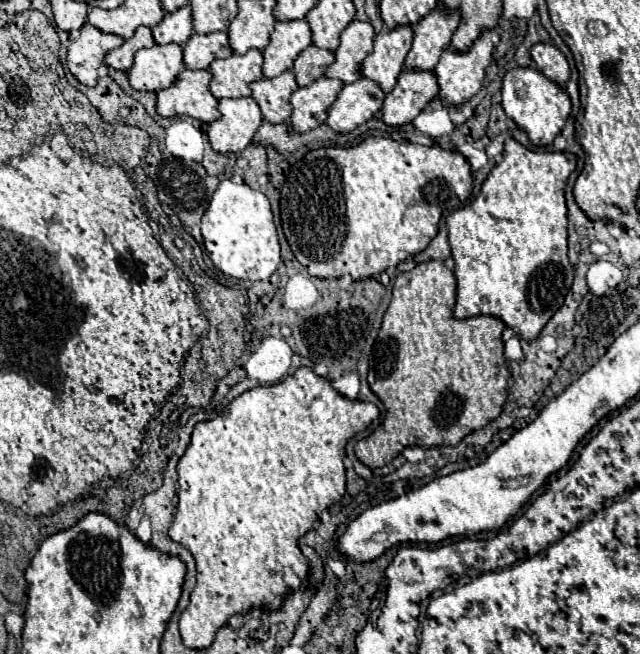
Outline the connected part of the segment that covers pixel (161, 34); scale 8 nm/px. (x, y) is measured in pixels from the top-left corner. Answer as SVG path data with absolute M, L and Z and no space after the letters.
M184 5L174 13L168 13L156 27L152 27L152 37L158 45L168 45L168 43L178 43L184 45L190 35L194 33L192 29L192 15L190 7Z

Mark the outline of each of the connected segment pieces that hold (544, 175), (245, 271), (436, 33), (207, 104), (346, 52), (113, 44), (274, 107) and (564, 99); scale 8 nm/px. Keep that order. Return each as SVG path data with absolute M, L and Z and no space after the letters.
M506 139L502 161L486 177L480 195L462 211L456 209L446 217L448 243L458 281L454 305L456 319L492 315L506 327L514 329L520 339L532 341L540 335L550 317L562 307L574 273L568 261L568 221L564 201L564 187L574 167L576 163L568 161L568 155L564 153L536 151L520 145L514 139Z
M226 179L218 185L212 201L202 215L204 249L214 267L224 275L244 281L270 279L280 265L280 243L266 195L250 189L246 183Z
M442 5L428 13L414 29L414 41L406 55L406 71L434 71L444 47L460 23L458 11L446 11Z
M182 69L168 89L158 91L156 99L158 115L162 117L186 115L202 123L212 123L220 119L220 113L216 109L218 101L208 91L210 79L212 75L206 69L200 71Z
M352 21L340 35L340 47L334 51L334 63L326 69L326 77L354 83L360 79L360 65L372 51L374 27L364 21Z
M84 23L80 35L68 47L68 69L86 87L94 87L98 81L98 67L104 55L124 43L118 35L102 33L100 29Z
M284 71L274 79L254 81L250 89L252 89L252 99L258 103L264 121L272 125L288 121L292 111L288 99L298 89L292 71Z
M512 69L504 75L502 79L502 101L500 101L504 113L508 119L512 119L522 131L526 131L528 139L532 145L536 147L546 147L552 145L554 137L562 131L572 103L568 93L552 83L550 79L546 79L538 69Z

